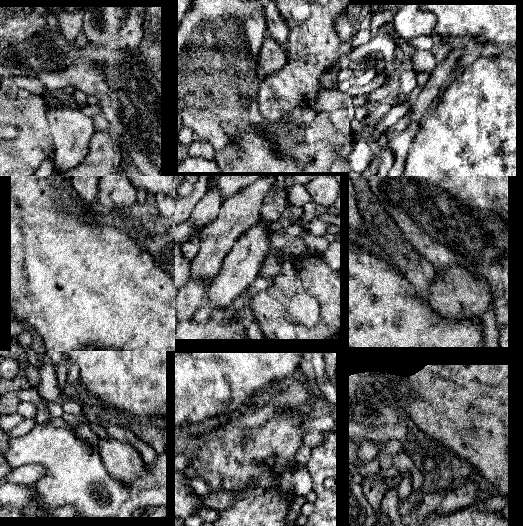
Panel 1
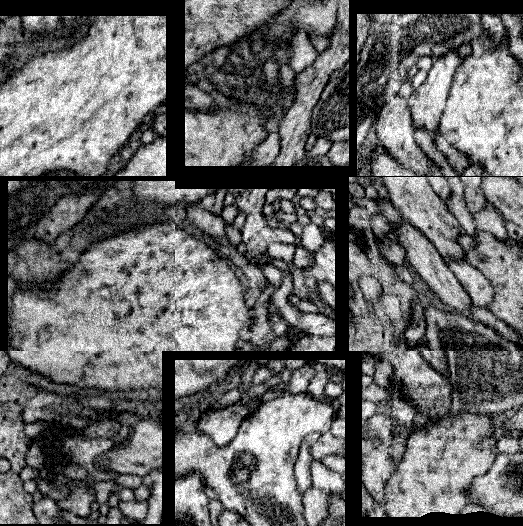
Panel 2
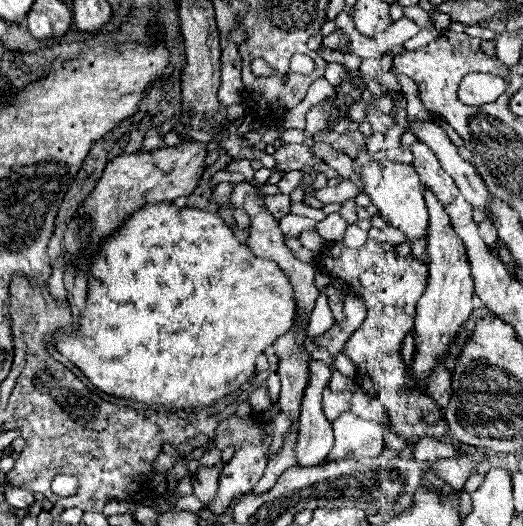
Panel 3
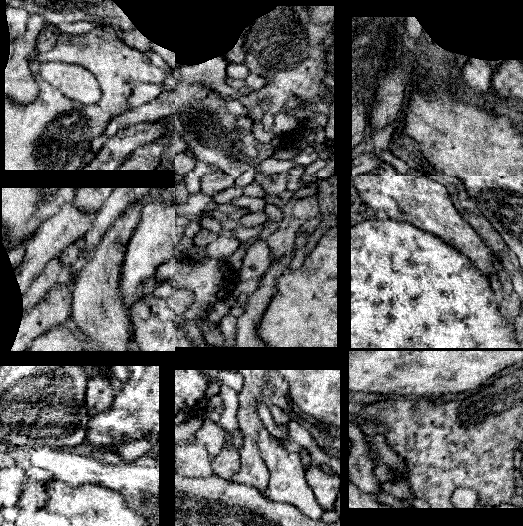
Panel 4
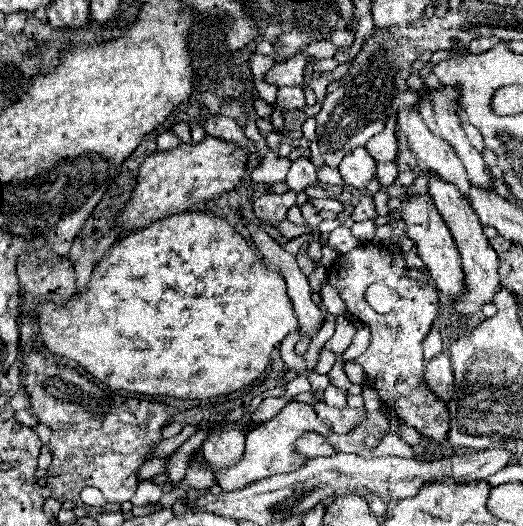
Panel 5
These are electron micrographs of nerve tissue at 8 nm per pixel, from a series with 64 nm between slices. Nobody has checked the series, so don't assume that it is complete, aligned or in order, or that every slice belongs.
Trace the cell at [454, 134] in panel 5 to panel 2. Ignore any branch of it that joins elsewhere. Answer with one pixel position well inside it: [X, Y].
[428, 104]

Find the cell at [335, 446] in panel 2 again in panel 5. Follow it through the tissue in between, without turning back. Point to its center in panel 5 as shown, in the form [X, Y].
[310, 445]

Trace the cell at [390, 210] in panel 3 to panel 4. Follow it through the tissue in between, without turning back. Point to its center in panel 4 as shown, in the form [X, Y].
[162, 228]

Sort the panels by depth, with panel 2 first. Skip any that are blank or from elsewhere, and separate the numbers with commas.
2, 1, 5, 4, 3

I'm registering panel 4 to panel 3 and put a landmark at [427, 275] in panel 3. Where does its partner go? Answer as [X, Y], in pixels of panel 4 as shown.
[127, 305]

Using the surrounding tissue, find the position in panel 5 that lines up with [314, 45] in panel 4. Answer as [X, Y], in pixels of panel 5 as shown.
[279, 9]

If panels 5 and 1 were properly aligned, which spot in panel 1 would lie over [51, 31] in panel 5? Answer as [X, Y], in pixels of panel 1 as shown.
[132, 220]

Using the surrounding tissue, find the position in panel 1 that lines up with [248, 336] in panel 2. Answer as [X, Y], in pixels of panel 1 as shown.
[71, 356]

